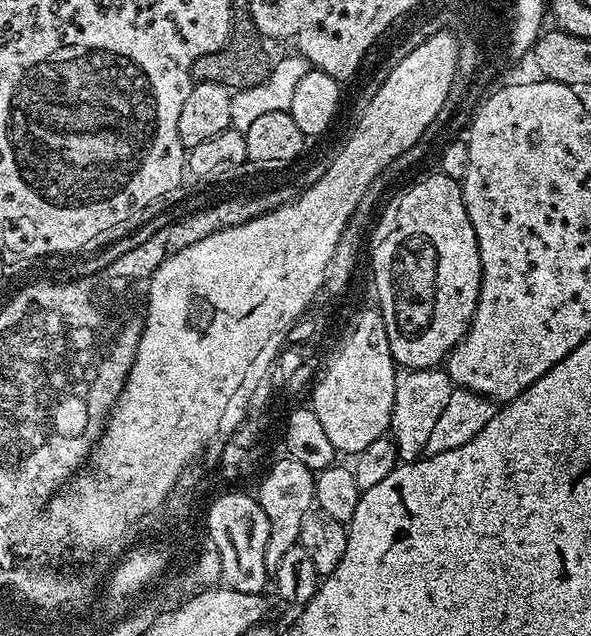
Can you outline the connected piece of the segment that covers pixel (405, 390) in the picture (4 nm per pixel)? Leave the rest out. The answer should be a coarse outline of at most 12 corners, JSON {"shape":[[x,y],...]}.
{"shape":[[399,367],[389,433],[423,457],[454,389],[444,368]]}

